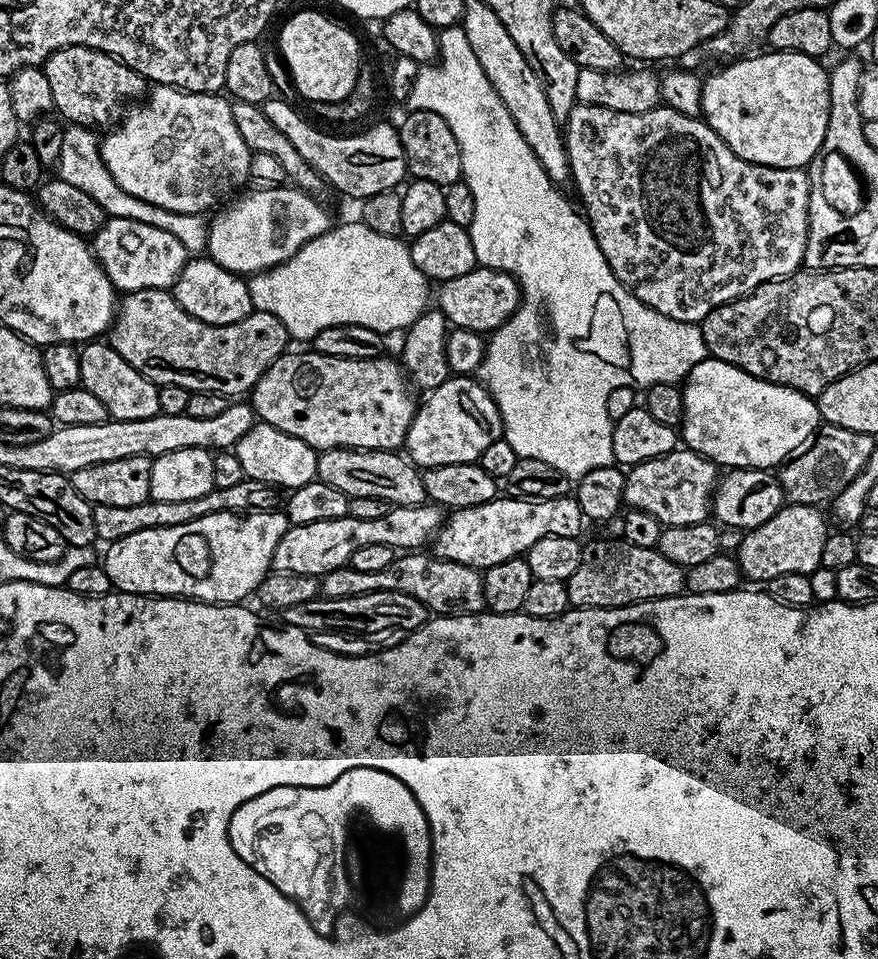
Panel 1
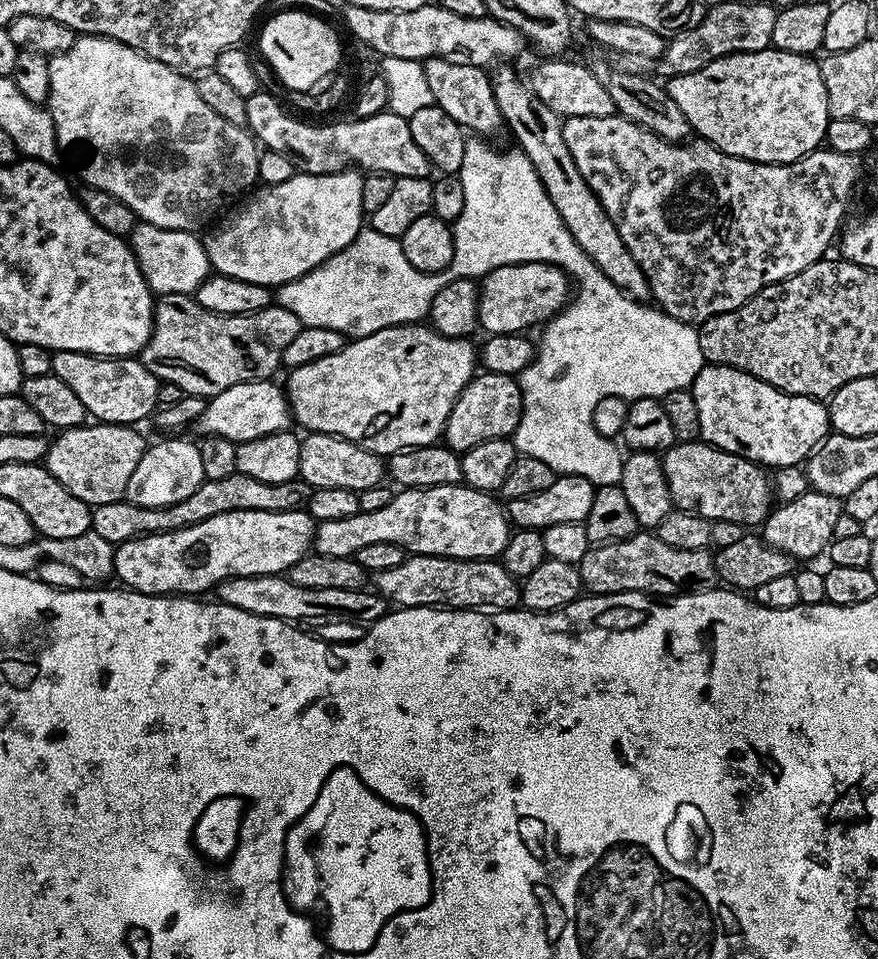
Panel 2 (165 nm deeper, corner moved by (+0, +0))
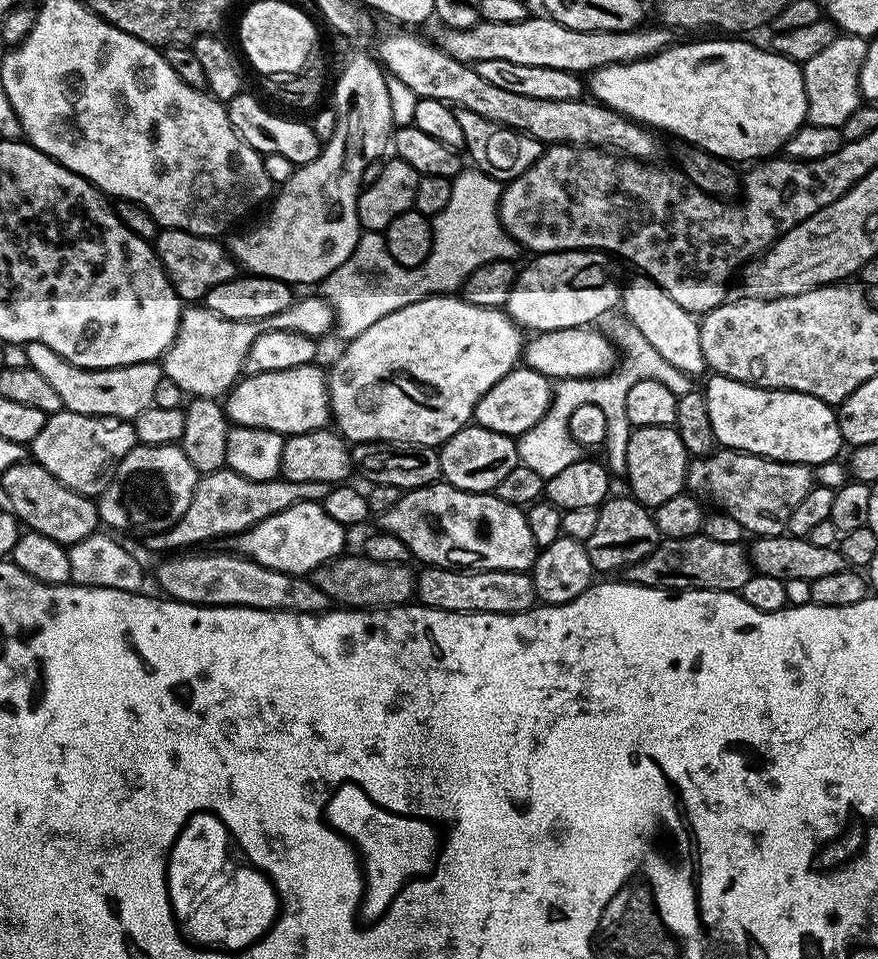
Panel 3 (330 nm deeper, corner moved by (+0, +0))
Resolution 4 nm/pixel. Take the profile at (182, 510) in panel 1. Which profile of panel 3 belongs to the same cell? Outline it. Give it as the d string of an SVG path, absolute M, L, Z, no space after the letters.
M227 466L219 468L217 472L205 472L197 479L196 489L190 498L190 506L186 506L186 514L182 514L182 518L178 518L178 522L174 522L174 526L170 526L161 532L145 535L143 537L144 544L152 552L172 554L177 550L192 550L197 546L207 545L204 544L207 540L220 540L223 536L235 538L250 526L270 518L274 514L285 512L287 508L298 502L306 502L307 500L323 502L326 494L330 494L332 487L333 485L326 482L290 482L283 478L258 482L250 478L242 478L242 474L232 471Z

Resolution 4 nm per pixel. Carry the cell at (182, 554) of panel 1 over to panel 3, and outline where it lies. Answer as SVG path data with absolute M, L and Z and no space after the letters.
M307 500L250 526L235 537L234 548L247 560L258 562L270 570L307 577L315 568L330 562L345 551L344 532L345 525L334 522L334 518L326 514L323 503Z

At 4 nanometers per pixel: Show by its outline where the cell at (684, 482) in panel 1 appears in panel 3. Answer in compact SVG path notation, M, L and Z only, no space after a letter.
M717 450L708 456L695 457L688 465L686 485L687 491L697 500L713 509L730 514L730 518L735 518L738 526L742 526L745 533L753 537L785 535L790 514L794 514L794 509L801 504L802 498L806 498L806 494L810 494L812 487L814 487L814 472L809 465L768 460L764 456L731 450Z

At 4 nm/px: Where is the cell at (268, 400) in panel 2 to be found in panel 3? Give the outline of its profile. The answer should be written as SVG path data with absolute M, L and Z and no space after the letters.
M315 363L298 366L294 370L274 370L266 374L245 375L236 381L223 401L224 413L233 425L241 428L261 428L274 430L281 436L297 436L307 432L318 432L329 423L330 409L328 406L328 378L325 369L316 368Z

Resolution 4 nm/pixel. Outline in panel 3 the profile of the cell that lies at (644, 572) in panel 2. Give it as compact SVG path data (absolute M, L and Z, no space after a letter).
M706 535L691 536L681 540L664 540L646 558L628 565L623 569L622 576L629 584L646 586L647 588L671 588L678 592L687 592L690 588L709 588L711 592L739 593L746 582L754 574L752 559L748 556L748 549L743 543L714 542L714 538Z

